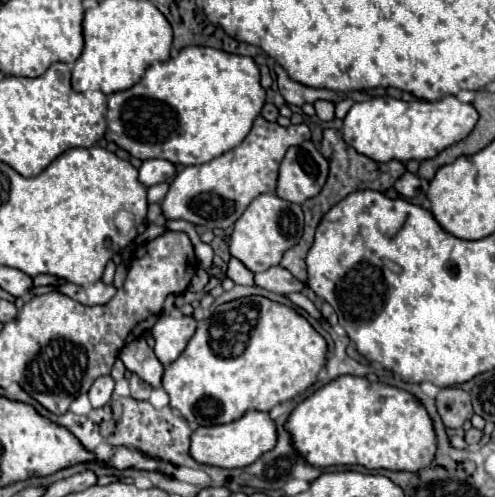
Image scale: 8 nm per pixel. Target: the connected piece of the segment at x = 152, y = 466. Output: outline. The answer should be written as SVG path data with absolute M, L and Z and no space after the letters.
M124 446L116 448L116 454L112 456L112 460L108 460L108 464L112 464L114 468L138 468L138 470L158 470L158 460L140 454L138 450L128 450Z

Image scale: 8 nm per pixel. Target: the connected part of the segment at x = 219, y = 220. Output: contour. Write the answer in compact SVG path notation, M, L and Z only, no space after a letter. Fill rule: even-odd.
M262 116L254 120L250 134L242 140L240 146L224 152L222 156L198 164L186 166L170 182L170 190L162 200L162 216L166 220L186 220L202 228L230 228L242 216L246 206L264 192L276 190L278 166L286 150L298 142L310 140L310 128L306 124L282 128L276 122L268 122Z

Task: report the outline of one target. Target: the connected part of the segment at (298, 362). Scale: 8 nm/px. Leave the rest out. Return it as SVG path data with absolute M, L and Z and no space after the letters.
M244 296L218 304L212 316L198 324L186 350L164 370L162 386L170 396L170 406L176 408L188 422L196 422L198 426L208 422L228 424L250 410L268 412L272 406L306 392L326 364L326 352L326 340L294 308L272 302L264 296Z

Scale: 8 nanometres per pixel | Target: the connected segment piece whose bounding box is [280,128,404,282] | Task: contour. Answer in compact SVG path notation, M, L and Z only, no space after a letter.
M326 128L322 132L322 142L320 142L320 152L324 154L324 158L328 158L328 164L330 164L330 174L328 174L328 180L322 188L322 192L316 196L316 198L310 198L302 204L302 210L304 210L304 216L306 216L306 228L304 228L304 236L302 240L292 246L290 250L286 250L284 258L282 258L282 266L288 268L298 280L306 282L306 252L310 250L312 242L314 242L314 232L316 232L316 226L320 224L322 216L336 204L340 202L342 198L346 198L350 192L354 190L378 190L378 192L386 192L388 188L394 186L394 182L404 174L404 164L398 162L398 160L392 160L392 162L374 162L362 154L358 154L356 150L352 150L352 146L348 146L344 140L342 140L342 134L334 128Z

